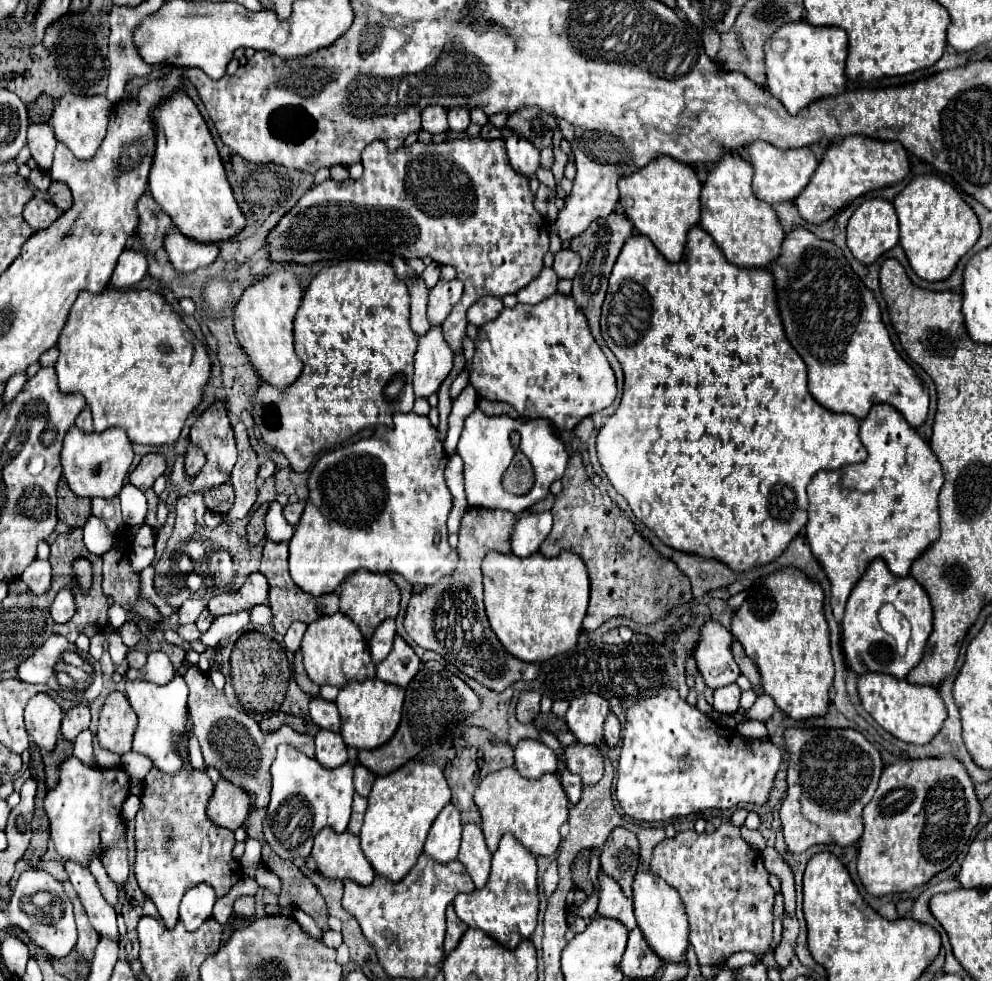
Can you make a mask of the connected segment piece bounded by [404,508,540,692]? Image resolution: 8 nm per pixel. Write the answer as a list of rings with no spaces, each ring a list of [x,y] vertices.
[[[470,508],[460,524],[458,530],[458,552],[460,552],[460,562],[456,566],[456,570],[448,576],[442,578],[436,586],[426,586],[422,592],[414,594],[410,598],[408,610],[406,610],[406,618],[404,618],[404,628],[408,632],[408,636],[424,650],[432,650],[438,652],[444,660],[448,660],[450,664],[454,664],[462,674],[474,678],[476,682],[480,682],[482,686],[488,686],[490,690],[506,690],[512,682],[516,680],[534,680],[540,674],[540,666],[538,664],[528,664],[522,662],[518,658],[514,658],[512,654],[508,654],[504,650],[504,646],[500,644],[500,640],[496,638],[496,634],[492,632],[486,612],[484,612],[484,602],[482,602],[482,574],[480,574],[480,562],[484,558],[484,554],[488,550],[496,550],[496,552],[510,552],[510,530],[514,524],[514,514],[512,512],[504,512],[504,510],[480,510],[480,508]]]

